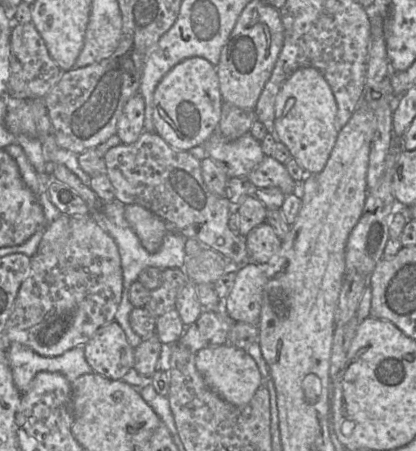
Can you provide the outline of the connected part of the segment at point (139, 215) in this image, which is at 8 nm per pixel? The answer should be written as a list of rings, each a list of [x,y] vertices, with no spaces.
[[[137,204],[124,207],[124,217],[149,253],[156,253],[167,234],[167,223],[146,208]]]

